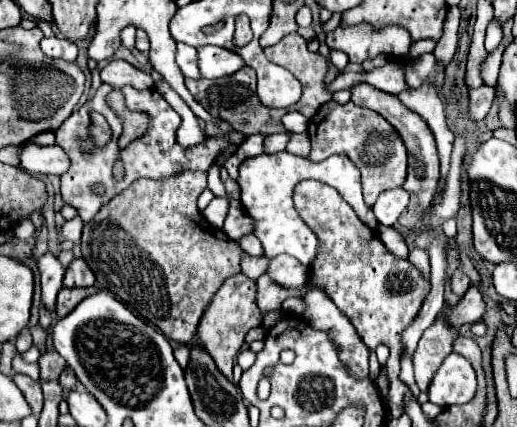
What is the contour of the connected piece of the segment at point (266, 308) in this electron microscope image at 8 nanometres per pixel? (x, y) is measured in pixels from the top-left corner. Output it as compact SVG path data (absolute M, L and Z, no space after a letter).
M267 274L259 276L257 280L257 308L261 312L261 316L265 316L271 310L281 310L283 300L291 298L291 296L305 296L305 290L283 290L281 286L275 286Z

